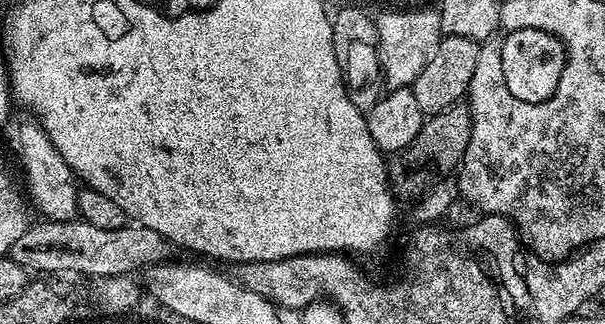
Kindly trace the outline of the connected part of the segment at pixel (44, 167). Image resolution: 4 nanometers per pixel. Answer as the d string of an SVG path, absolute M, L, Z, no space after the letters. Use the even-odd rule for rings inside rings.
M28 120L17 130L17 138L21 141L21 166L25 169L25 182L28 197L32 205L42 210L44 217L51 222L72 222L78 217L77 191L78 179L72 168L63 160L61 150L51 144L40 121ZM29 185L29 190L28 186ZM34 202L34 203L33 203Z

